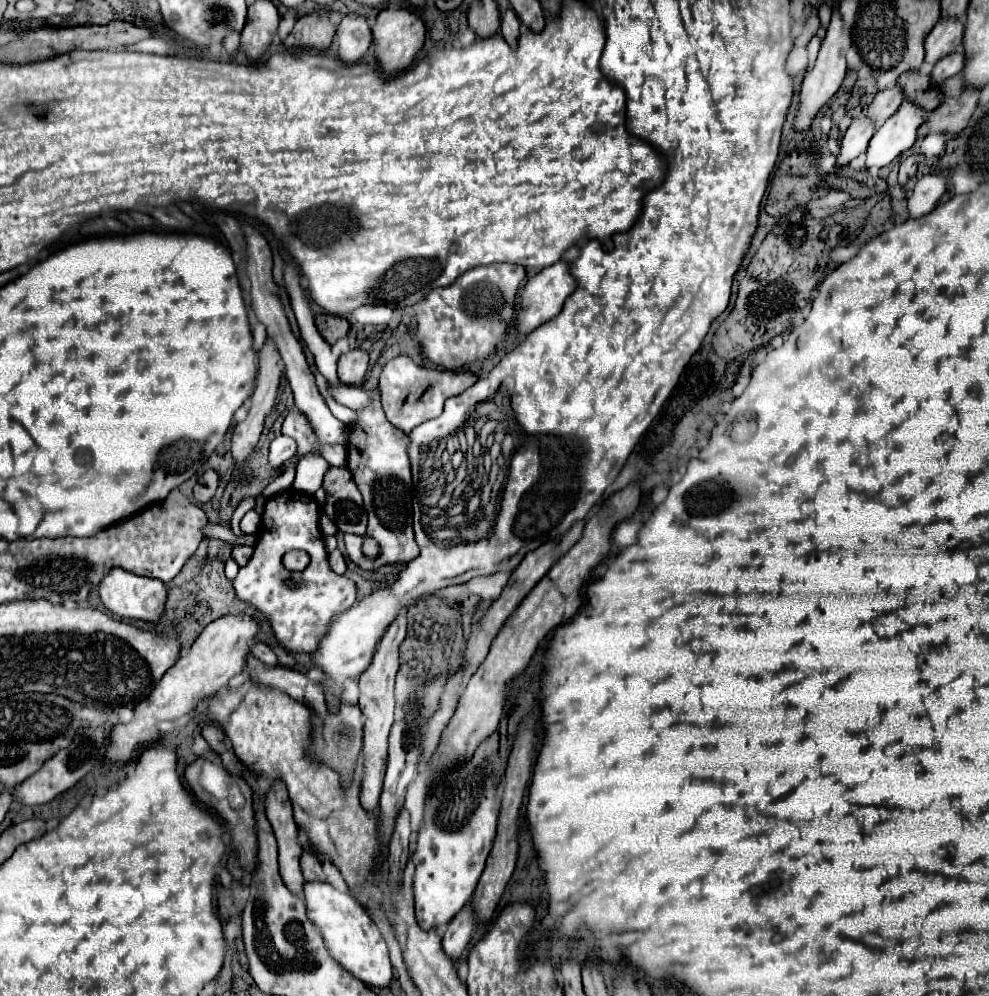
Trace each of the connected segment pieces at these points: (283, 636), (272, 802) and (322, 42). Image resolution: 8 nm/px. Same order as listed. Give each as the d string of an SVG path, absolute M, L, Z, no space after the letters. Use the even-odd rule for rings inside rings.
M288 489L288 491L272 495L266 501L266 507L262 513L262 523L260 523L260 529L256 531L258 541L254 545L254 555L252 555L250 563L246 567L242 567L236 575L236 579L232 581L238 599L246 601L248 605L256 607L258 611L262 611L268 617L268 621L276 633L276 639L282 643L282 647L286 647L290 651L298 651L298 653L314 653L318 649L322 637L328 633L330 625L334 623L336 615L350 609L356 601L354 581L350 581L344 575L336 575L328 567L328 553L324 549L324 537L320 533L318 519L320 519L320 507L312 495L296 491L296 489ZM290 549L302 549L310 555L310 565L304 571L290 573L284 569L282 557Z
M276 781L266 793L266 817L274 829L278 839L278 861L280 861L280 877L284 885L296 895L304 895L304 877L300 867L302 847L298 843L298 825L292 817L292 805L288 799L288 791L284 783Z
M310 13L302 15L292 33L284 39L288 49L294 47L312 47L312 49L328 49L336 35L336 25L330 21L328 13Z

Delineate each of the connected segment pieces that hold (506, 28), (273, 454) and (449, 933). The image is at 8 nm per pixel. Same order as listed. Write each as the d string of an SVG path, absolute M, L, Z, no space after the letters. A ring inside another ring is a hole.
M512 9L502 13L502 25L500 25L500 33L506 39L506 43L510 43L510 47L516 47L518 43L518 35L520 35L520 19L514 15Z
M278 435L272 443L270 443L270 465L272 467L282 467L286 461L290 461L294 455L296 455L296 441L292 437L286 437L286 435Z
M470 903L446 925L446 933L442 937L442 947L444 951L450 955L450 959L458 959L462 955L462 951L466 949L468 941L470 941L470 935L472 935L472 929L476 925L476 919L474 919L474 909L470 907Z

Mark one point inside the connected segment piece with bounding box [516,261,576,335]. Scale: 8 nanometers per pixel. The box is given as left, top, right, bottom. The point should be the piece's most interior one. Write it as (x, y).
(542, 297)

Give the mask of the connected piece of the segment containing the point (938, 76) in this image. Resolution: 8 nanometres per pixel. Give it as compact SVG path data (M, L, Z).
M954 51L954 53L942 57L942 59L936 63L936 67L932 69L934 83L940 85L940 83L944 83L948 77L952 77L952 75L956 75L956 73L962 73L964 65L966 65L966 59L964 59L964 53L962 53L962 51Z

